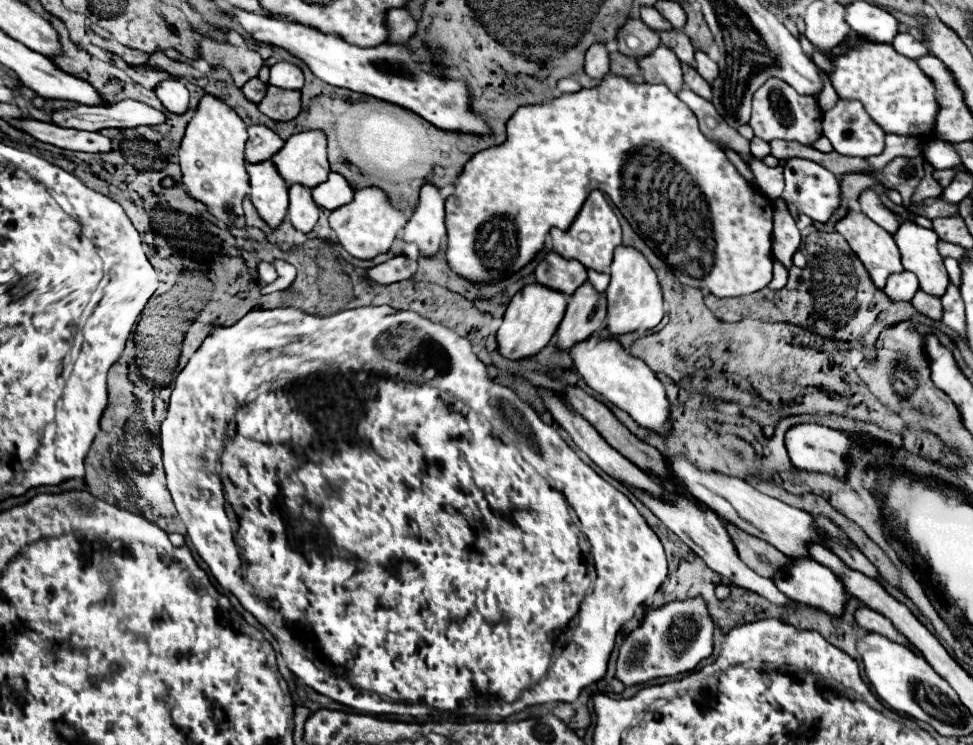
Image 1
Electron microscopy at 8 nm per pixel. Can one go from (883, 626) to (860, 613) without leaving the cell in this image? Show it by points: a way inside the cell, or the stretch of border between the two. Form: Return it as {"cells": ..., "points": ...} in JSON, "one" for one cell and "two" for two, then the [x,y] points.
{"cells":"one","points":[[872,616]]}

